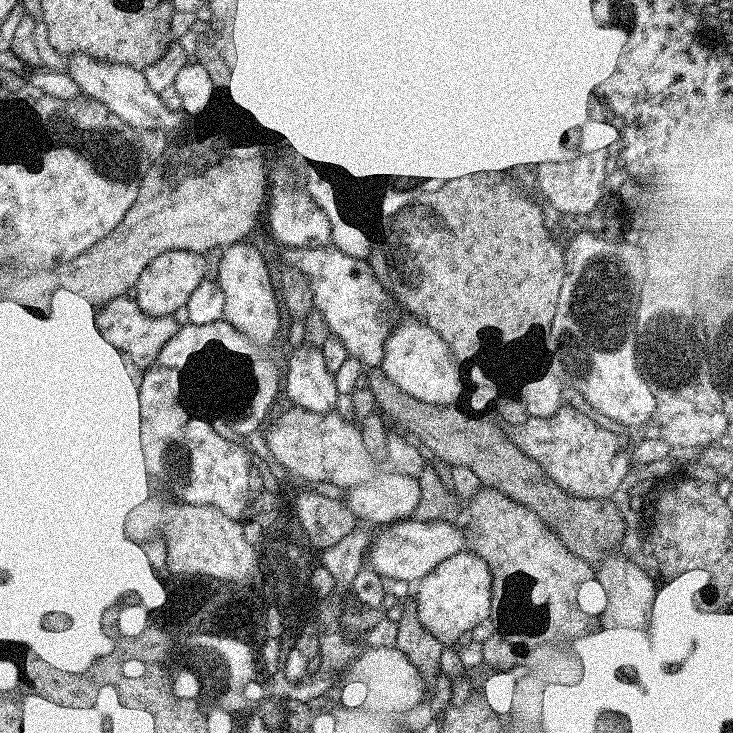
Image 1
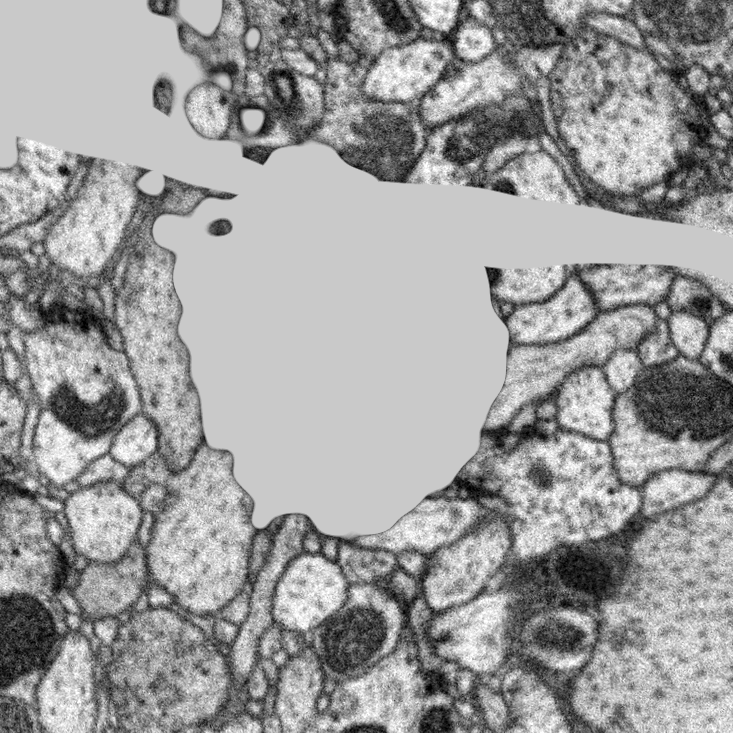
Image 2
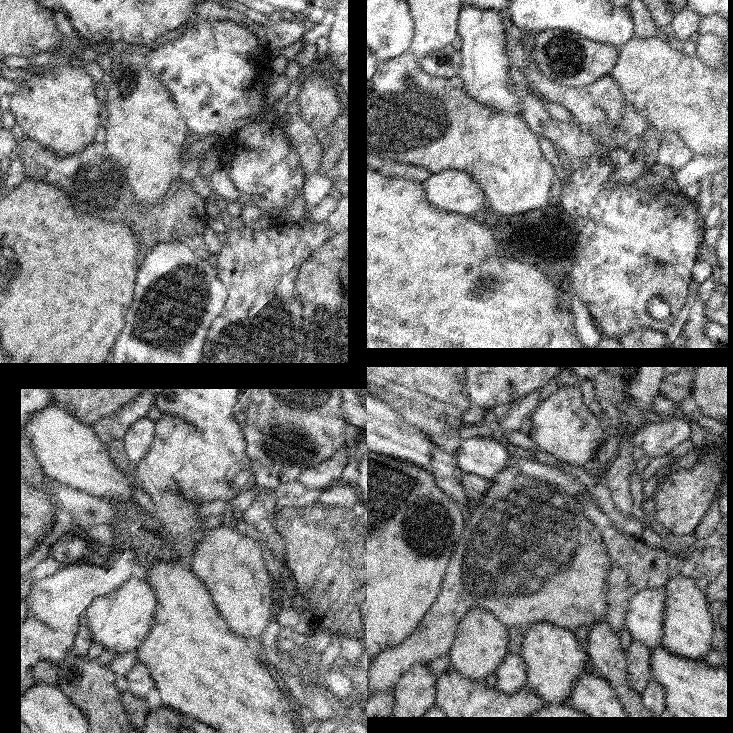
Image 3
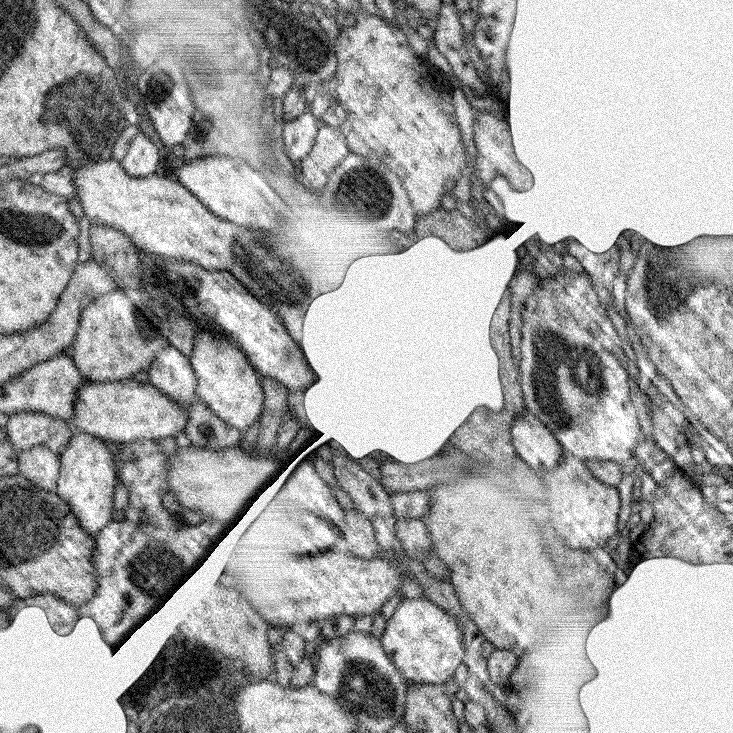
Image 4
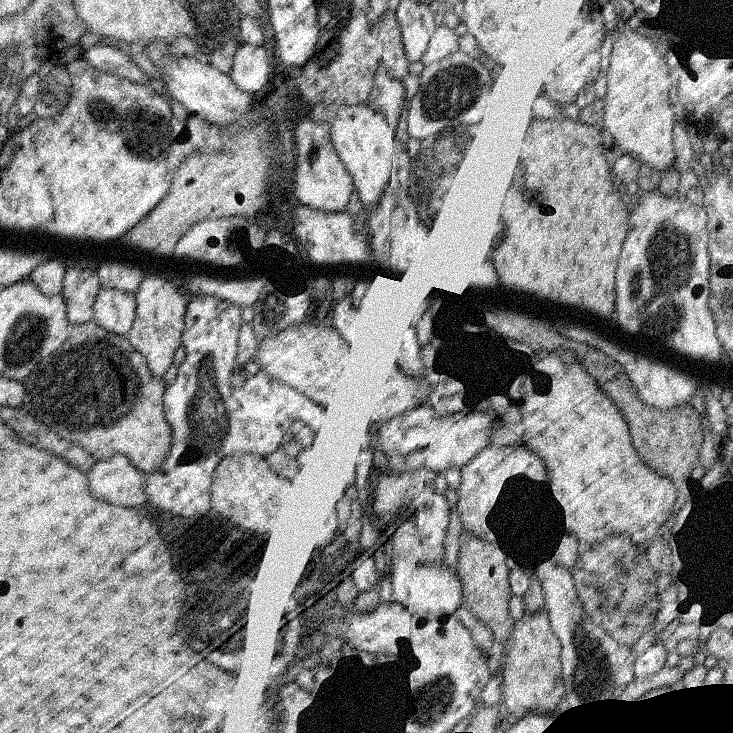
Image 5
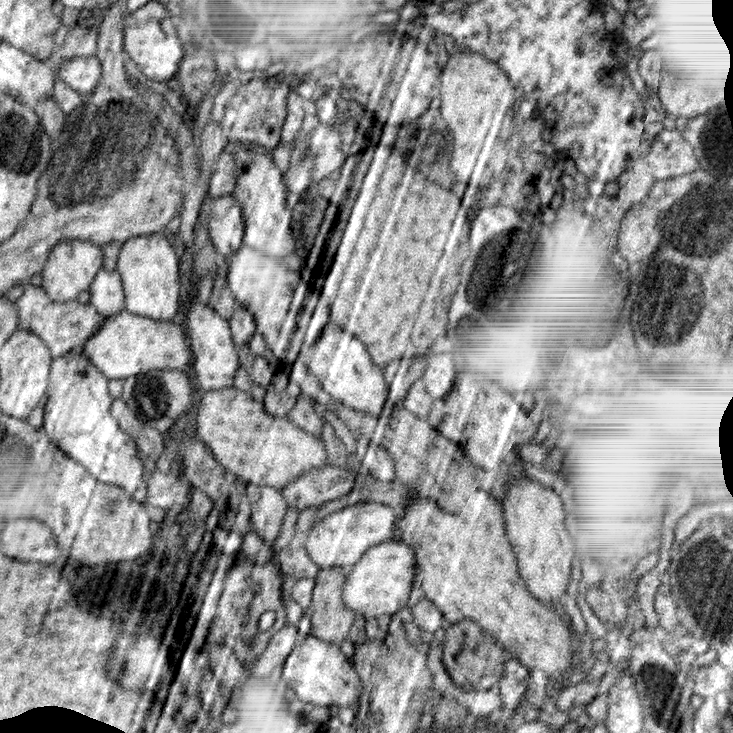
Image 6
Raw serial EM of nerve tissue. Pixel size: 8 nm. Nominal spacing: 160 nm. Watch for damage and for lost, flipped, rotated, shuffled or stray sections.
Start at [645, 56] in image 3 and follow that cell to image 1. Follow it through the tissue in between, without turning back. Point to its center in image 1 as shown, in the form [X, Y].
[325, 448]

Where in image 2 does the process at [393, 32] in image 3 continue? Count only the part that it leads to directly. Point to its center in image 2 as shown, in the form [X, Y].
[620, 369]

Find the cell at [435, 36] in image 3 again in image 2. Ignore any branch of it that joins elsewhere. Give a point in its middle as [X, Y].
[583, 406]

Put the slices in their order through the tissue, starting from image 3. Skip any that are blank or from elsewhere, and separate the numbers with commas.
3, 6, 1, 5, 4, 2

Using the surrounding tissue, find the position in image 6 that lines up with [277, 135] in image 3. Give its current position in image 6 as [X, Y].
[607, 92]

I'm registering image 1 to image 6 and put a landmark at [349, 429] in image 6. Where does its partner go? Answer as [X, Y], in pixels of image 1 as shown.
[438, 440]

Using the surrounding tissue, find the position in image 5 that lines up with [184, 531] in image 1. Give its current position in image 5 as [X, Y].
[211, 461]

